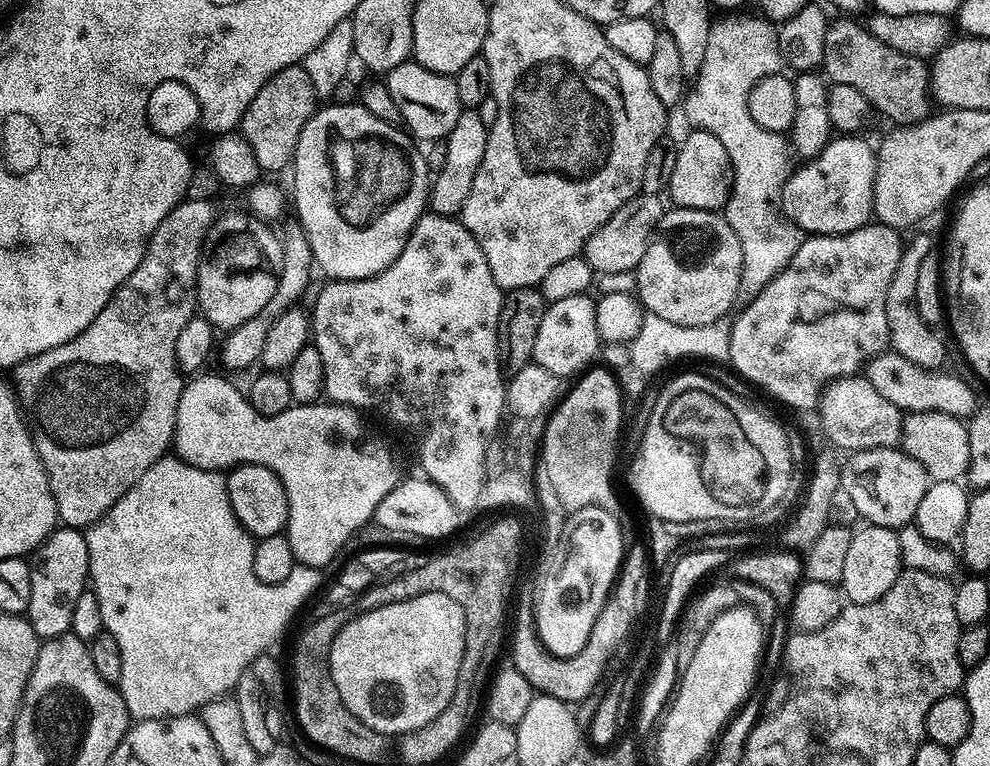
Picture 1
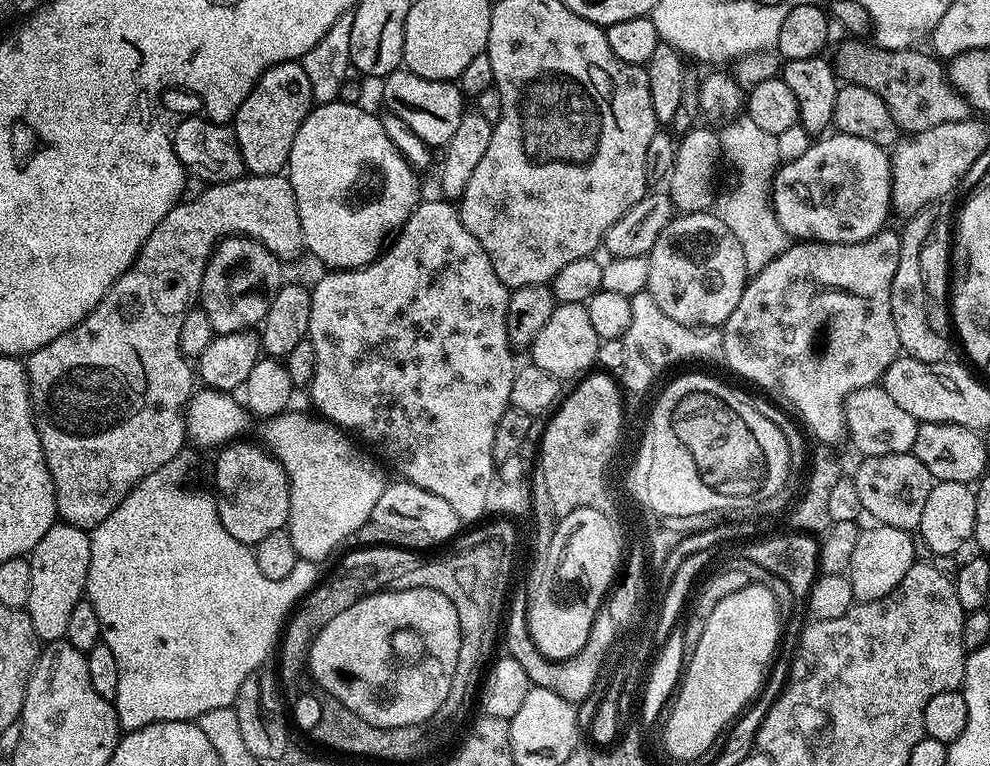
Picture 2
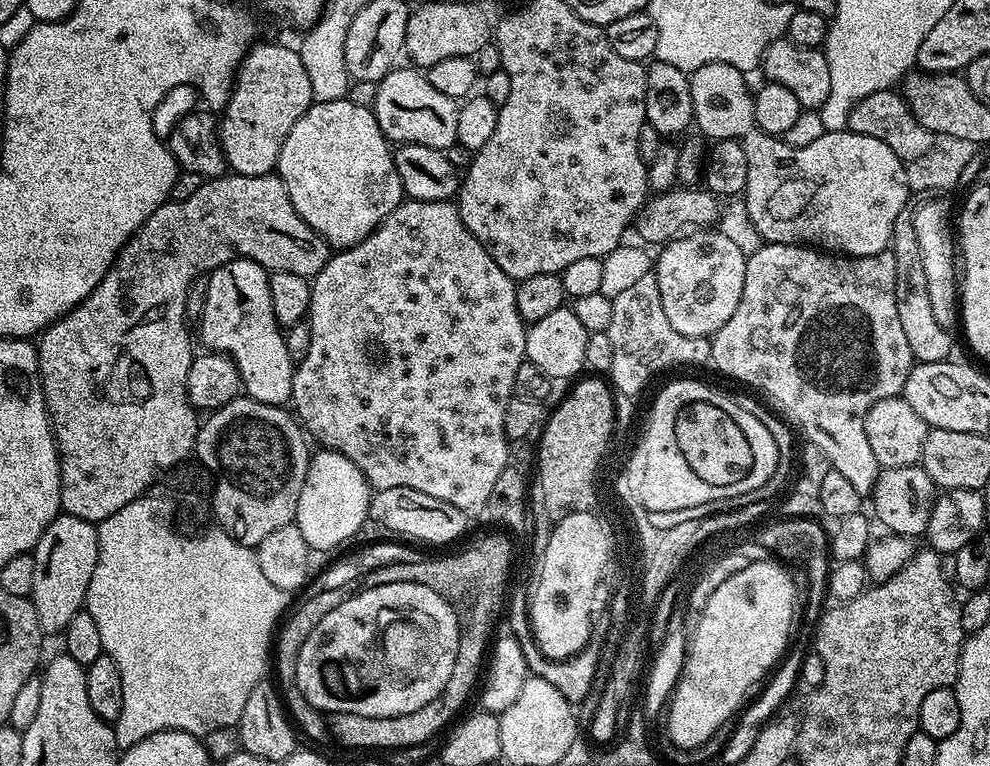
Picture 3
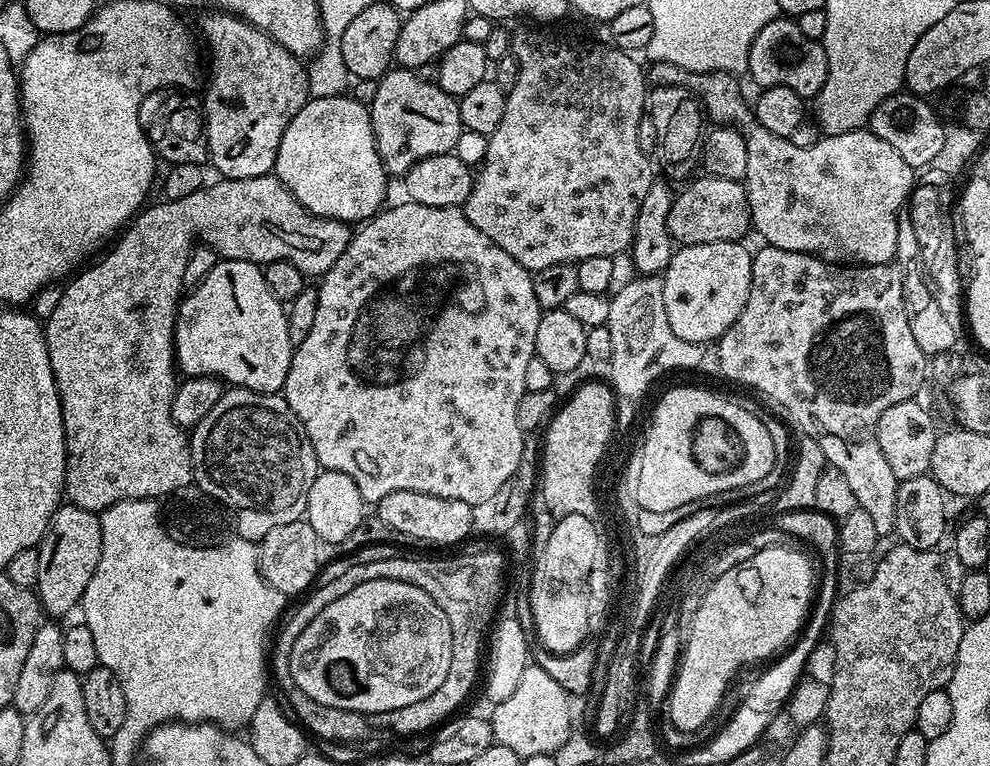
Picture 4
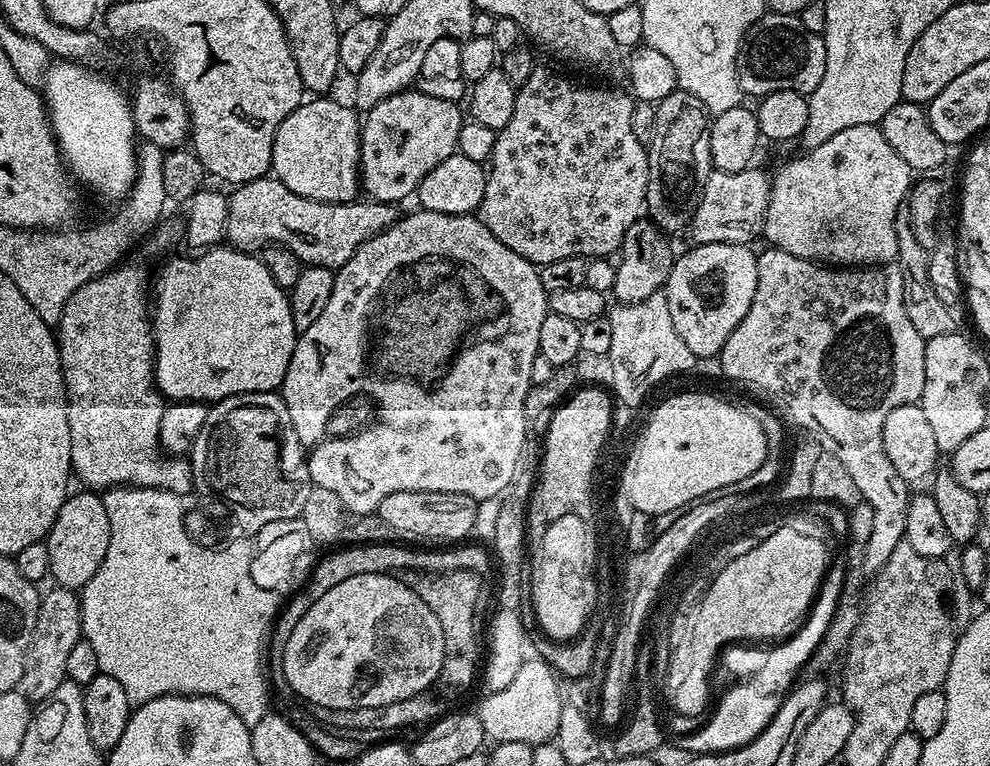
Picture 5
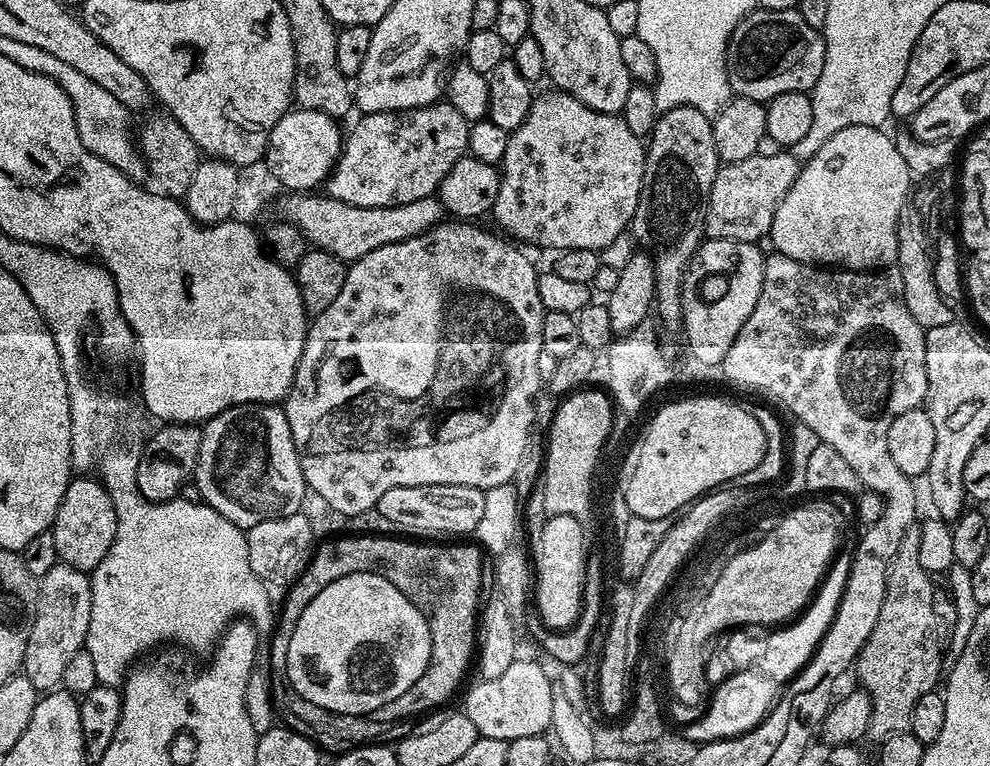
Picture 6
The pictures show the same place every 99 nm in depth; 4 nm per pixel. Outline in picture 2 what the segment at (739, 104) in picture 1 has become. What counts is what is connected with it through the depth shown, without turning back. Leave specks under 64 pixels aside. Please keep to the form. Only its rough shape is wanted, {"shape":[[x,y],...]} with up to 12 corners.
{"shape":[[747,114],[718,133],[740,174],[718,215],[755,274],[790,246],[771,207],[781,141]]}

